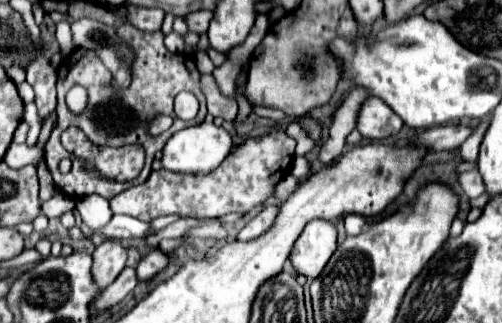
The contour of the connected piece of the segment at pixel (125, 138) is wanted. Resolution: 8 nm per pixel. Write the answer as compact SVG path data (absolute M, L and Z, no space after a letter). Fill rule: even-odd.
M118 24L118 36L130 44L130 48L134 50L134 64L132 64L132 84L130 88L120 88L120 90L112 90L110 86L110 72L108 68L100 62L98 54L92 52L92 50L76 50L72 52L68 58L62 60L62 64L58 66L58 108L56 108L56 114L58 114L58 122L52 130L52 136L50 140L46 142L46 164L48 164L48 170L52 172L52 178L56 182L56 186L68 194L70 198L82 198L82 196L88 196L88 194L100 194L104 198L114 198L116 194L128 190L132 184L142 184L148 174L152 172L152 160L154 160L154 154L158 150L164 148L166 140L188 126L188 122L176 118L174 114L174 98L178 92L182 90L188 90L192 92L198 100L200 100L200 112L194 120L190 120L190 126L192 124L200 124L206 116L206 98L204 94L200 92L200 72L196 68L196 62L190 54L172 54L166 50L164 46L164 34L158 30L158 32L142 32L138 28L134 28L132 24ZM72 86L84 86L88 90L88 110L82 114L82 116L74 116L68 108L66 108L66 102L64 102L64 96L66 92L72 88ZM156 114L168 114L174 118L174 124L170 130L162 132L160 136L150 136L146 132L148 128L148 122L156 116ZM68 126L76 126L80 128L88 138L90 142L94 144L100 144L100 146L126 146L126 144L142 144L146 148L146 166L142 170L142 174L134 180L134 182L126 182L126 184L118 184L118 182L108 182L108 180L102 180L94 174L84 174L82 170L82 162L78 162L78 158L72 156L72 168L68 174L62 174L58 170L58 164L62 158L66 158L66 150L60 146L60 132L64 132Z

